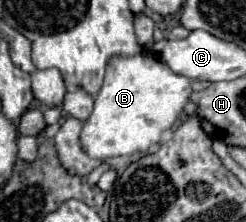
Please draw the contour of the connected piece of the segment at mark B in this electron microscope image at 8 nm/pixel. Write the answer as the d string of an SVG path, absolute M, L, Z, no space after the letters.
M154 54L112 56L104 84L94 100L94 110L84 122L80 144L90 158L98 160L148 152L160 140L160 134L178 120L190 94L190 78L174 74Z

